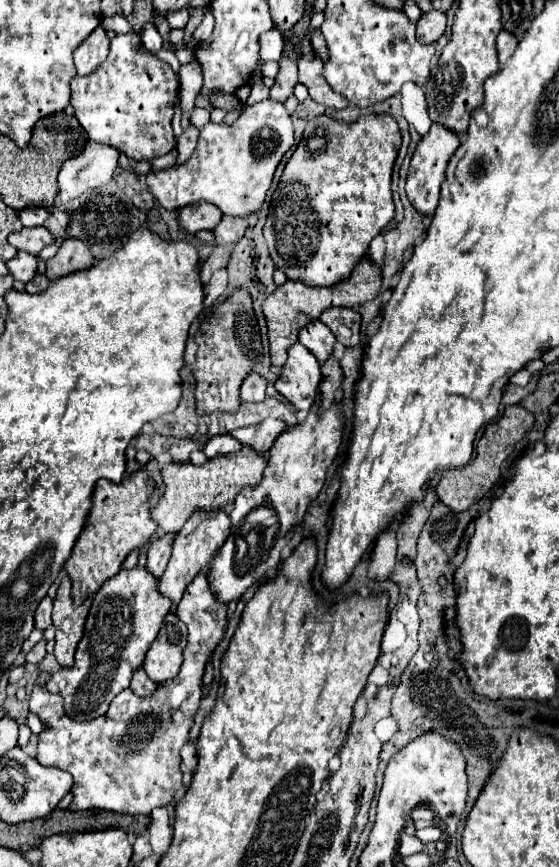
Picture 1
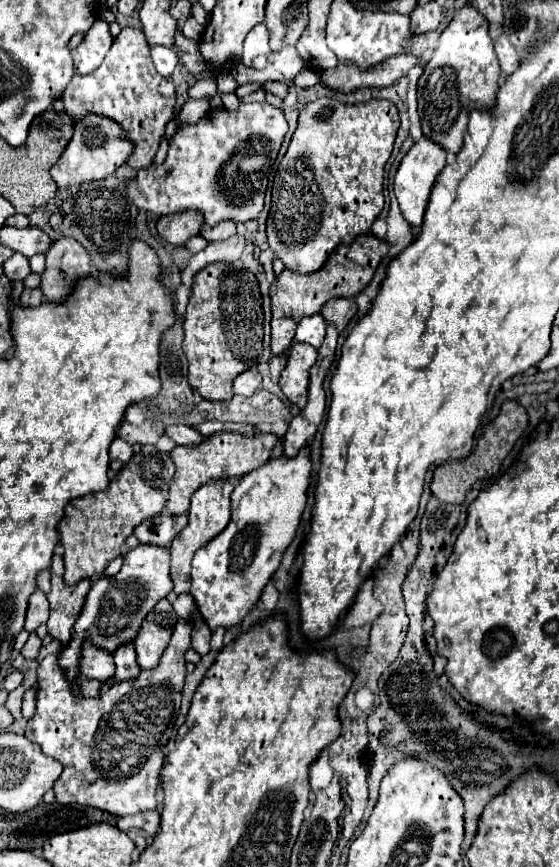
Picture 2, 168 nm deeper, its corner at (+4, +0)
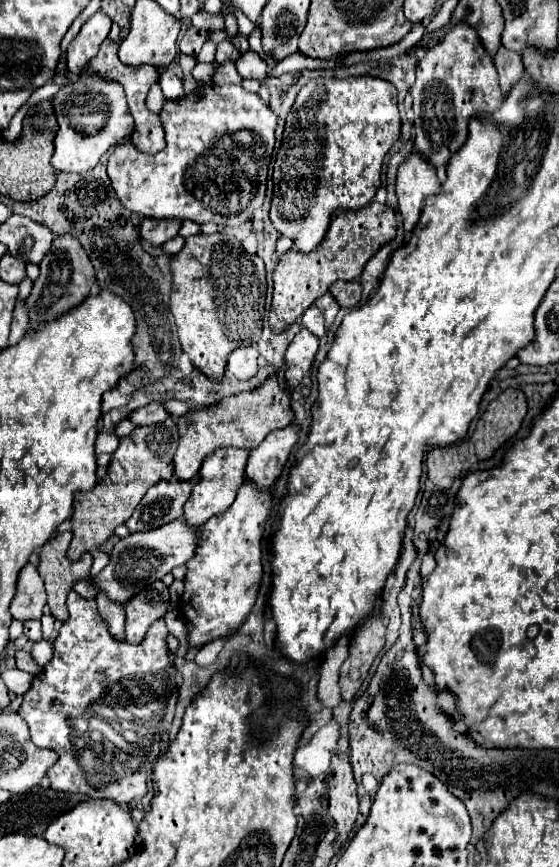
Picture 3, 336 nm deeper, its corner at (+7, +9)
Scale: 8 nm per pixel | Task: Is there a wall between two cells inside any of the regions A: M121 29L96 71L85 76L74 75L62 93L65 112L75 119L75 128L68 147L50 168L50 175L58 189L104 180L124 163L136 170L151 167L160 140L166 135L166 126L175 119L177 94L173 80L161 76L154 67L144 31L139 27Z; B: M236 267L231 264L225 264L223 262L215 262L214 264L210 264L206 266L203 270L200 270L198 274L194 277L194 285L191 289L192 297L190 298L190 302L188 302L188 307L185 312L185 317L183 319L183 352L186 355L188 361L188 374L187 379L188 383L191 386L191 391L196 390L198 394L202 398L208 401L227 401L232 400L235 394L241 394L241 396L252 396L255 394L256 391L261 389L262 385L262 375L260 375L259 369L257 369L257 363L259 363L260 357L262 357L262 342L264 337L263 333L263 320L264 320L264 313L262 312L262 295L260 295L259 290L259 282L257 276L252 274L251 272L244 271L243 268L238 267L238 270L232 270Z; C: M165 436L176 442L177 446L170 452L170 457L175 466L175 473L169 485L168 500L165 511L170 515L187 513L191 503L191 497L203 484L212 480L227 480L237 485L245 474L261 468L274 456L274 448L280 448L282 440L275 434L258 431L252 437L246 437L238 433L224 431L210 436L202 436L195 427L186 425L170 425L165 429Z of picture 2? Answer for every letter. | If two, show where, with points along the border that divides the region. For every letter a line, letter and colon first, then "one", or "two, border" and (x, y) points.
A: two, border (75, 121), (92, 113), (113, 119), (132, 146), (125, 162)
B: two, border (256, 367), (248, 367), (233, 380), (232, 390), (235, 393)
C: two, border (206, 437), (201, 443), (193, 446), (177, 445)

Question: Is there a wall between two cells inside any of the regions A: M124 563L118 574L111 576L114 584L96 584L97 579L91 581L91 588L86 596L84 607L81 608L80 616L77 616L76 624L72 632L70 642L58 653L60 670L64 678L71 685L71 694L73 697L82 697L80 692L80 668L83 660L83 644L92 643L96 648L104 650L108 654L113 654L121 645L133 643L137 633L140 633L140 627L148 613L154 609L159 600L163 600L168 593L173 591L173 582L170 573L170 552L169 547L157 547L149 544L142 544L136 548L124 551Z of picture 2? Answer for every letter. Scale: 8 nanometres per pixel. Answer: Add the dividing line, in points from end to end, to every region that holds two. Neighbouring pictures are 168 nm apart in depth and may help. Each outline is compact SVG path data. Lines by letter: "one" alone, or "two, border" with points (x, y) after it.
A: one

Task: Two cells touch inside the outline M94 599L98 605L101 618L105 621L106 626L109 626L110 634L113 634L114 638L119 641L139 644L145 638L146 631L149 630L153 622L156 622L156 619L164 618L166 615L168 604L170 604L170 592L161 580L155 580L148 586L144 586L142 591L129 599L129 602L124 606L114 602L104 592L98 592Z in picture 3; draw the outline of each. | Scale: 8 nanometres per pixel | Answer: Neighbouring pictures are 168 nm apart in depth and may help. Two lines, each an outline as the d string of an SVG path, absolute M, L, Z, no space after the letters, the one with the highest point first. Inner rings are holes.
M161 580L144 586L124 605L124 642L139 644L156 619L164 618L170 604L169 588Z
M98 592L94 599L98 605L101 618L105 621L106 626L109 626L110 634L113 634L117 640L123 641L125 625L124 606L114 602L114 600L109 598L104 592Z

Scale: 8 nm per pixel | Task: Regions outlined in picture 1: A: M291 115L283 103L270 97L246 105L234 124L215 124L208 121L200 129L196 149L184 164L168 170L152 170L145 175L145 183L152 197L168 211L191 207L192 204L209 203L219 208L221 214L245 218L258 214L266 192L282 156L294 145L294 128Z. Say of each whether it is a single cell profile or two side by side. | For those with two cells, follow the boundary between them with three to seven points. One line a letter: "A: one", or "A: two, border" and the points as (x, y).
A: one

